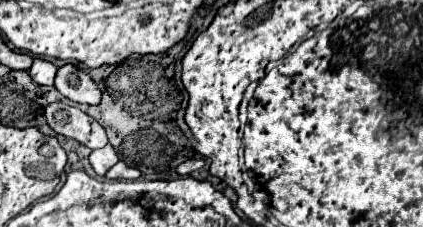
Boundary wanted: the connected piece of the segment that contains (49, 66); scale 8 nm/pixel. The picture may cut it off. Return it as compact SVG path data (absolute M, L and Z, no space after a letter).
M35 57L33 65L29 67L31 79L39 85L53 85L55 71L57 71L57 67L51 61L45 61L45 59L39 59L39 57Z

